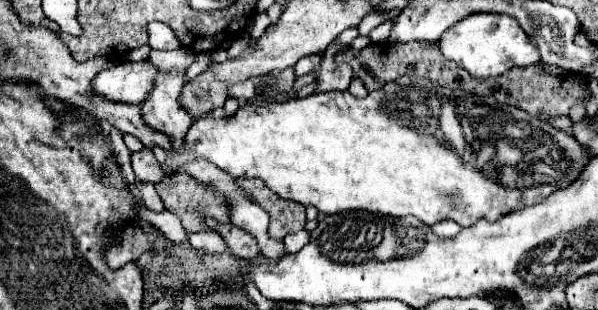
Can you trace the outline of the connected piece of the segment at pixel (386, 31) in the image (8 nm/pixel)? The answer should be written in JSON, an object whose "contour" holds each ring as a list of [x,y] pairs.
{"contour":[[[384,22],[384,24],[380,24],[378,28],[374,28],[372,32],[370,32],[370,38],[372,38],[372,42],[386,42],[388,38],[390,38],[390,30],[392,30],[392,22]]]}

